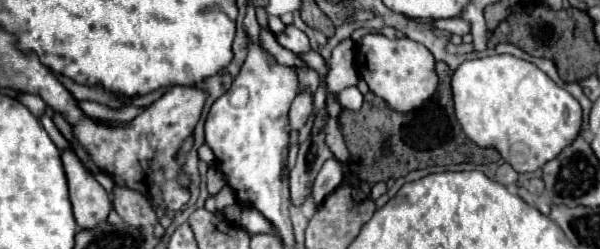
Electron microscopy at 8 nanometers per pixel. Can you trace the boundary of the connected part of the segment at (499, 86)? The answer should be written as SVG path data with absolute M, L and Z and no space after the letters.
M511 54L465 60L451 80L455 114L463 132L483 148L495 148L517 172L535 172L581 134L581 104L543 70Z

